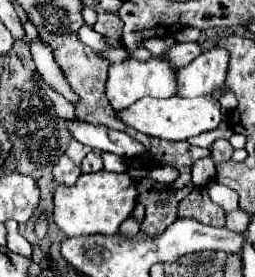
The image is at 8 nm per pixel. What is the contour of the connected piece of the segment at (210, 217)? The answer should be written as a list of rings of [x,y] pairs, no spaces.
[[[196,186],[180,200],[178,218],[194,218],[206,226],[226,226],[226,212],[210,200],[206,186]]]

